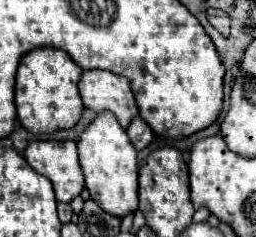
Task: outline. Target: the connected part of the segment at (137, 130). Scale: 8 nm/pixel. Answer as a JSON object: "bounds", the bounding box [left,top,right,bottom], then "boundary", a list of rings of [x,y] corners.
{"bounds":[126,117,154,149],"boundary":[[[134,117],[132,119],[132,123],[128,125],[126,133],[128,133],[128,137],[130,137],[130,141],[132,141],[132,145],[136,149],[144,149],[152,141],[152,137],[154,137],[152,129],[148,125],[144,125],[140,117]]]}

